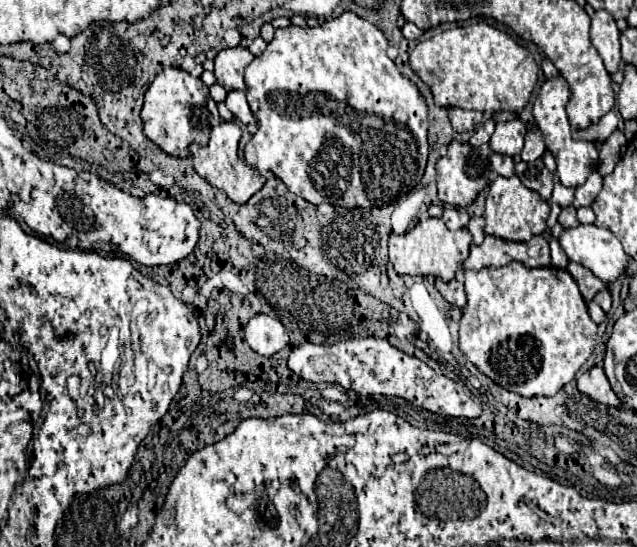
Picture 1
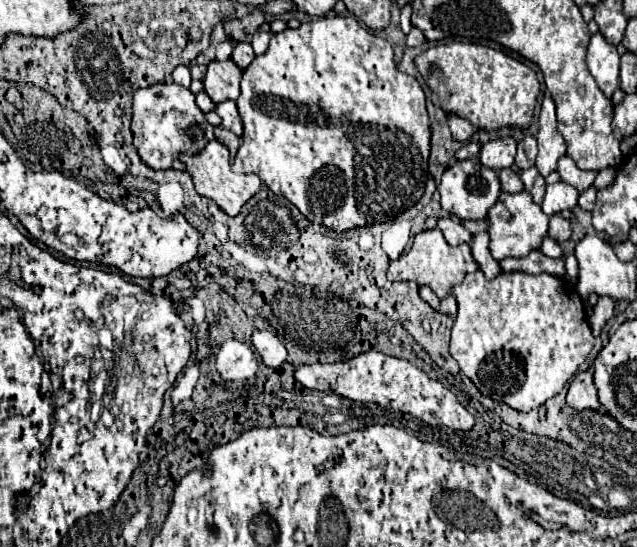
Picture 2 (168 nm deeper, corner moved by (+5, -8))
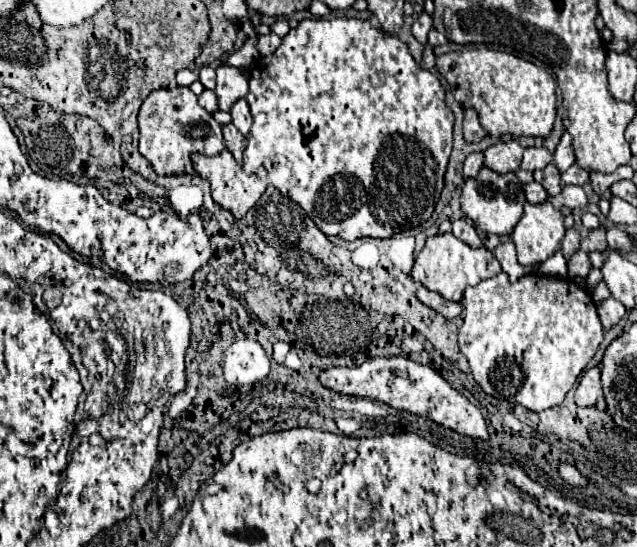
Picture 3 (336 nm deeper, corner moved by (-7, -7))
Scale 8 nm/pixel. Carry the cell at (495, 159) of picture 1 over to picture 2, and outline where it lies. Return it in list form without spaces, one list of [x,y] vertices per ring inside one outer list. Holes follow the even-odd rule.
[[[504,168],[504,170],[500,170],[498,172],[498,178],[500,178],[500,182],[502,182],[502,190],[504,192],[522,192],[524,190],[524,184],[522,184],[522,180],[518,178],[518,174],[514,174],[510,168]]]

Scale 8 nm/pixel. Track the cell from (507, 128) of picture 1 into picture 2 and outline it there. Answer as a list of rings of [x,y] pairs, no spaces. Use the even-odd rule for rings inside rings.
[[[512,136],[498,138],[482,146],[480,164],[484,164],[484,168],[492,168],[498,172],[502,168],[510,168],[514,164],[514,156],[516,156],[516,140]]]

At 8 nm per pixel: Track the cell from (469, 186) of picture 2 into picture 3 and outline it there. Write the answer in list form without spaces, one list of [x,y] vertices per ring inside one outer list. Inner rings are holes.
[[[482,167],[478,177],[466,179],[462,185],[462,195],[460,195],[460,205],[462,211],[474,221],[474,225],[482,231],[496,233],[496,235],[510,235],[512,227],[516,225],[516,219],[522,215],[522,205],[524,205],[524,189],[522,183],[518,181],[516,173],[506,173],[498,175],[496,171]]]

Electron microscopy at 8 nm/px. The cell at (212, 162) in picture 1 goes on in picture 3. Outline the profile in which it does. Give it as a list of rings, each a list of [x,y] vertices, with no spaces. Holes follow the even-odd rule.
[[[224,149],[222,153],[218,153],[214,157],[192,153],[192,163],[194,163],[196,173],[210,183],[212,199],[220,207],[228,209],[236,219],[242,219],[256,205],[256,201],[262,197],[262,193],[266,191],[266,171],[260,169],[260,171],[256,171],[256,175],[246,175],[228,149]]]

